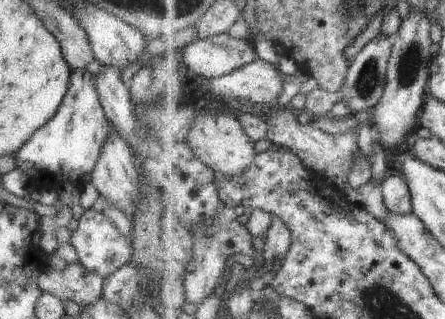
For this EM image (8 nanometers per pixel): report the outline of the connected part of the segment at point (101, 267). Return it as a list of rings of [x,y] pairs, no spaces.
[[[88,209],[81,214],[77,228],[70,232],[69,243],[76,251],[77,261],[85,270],[95,272],[95,274],[99,274],[99,276],[104,278],[123,266],[123,264],[128,263],[133,248],[131,248],[130,242],[127,242],[128,240],[117,229],[118,226],[101,212]]]

